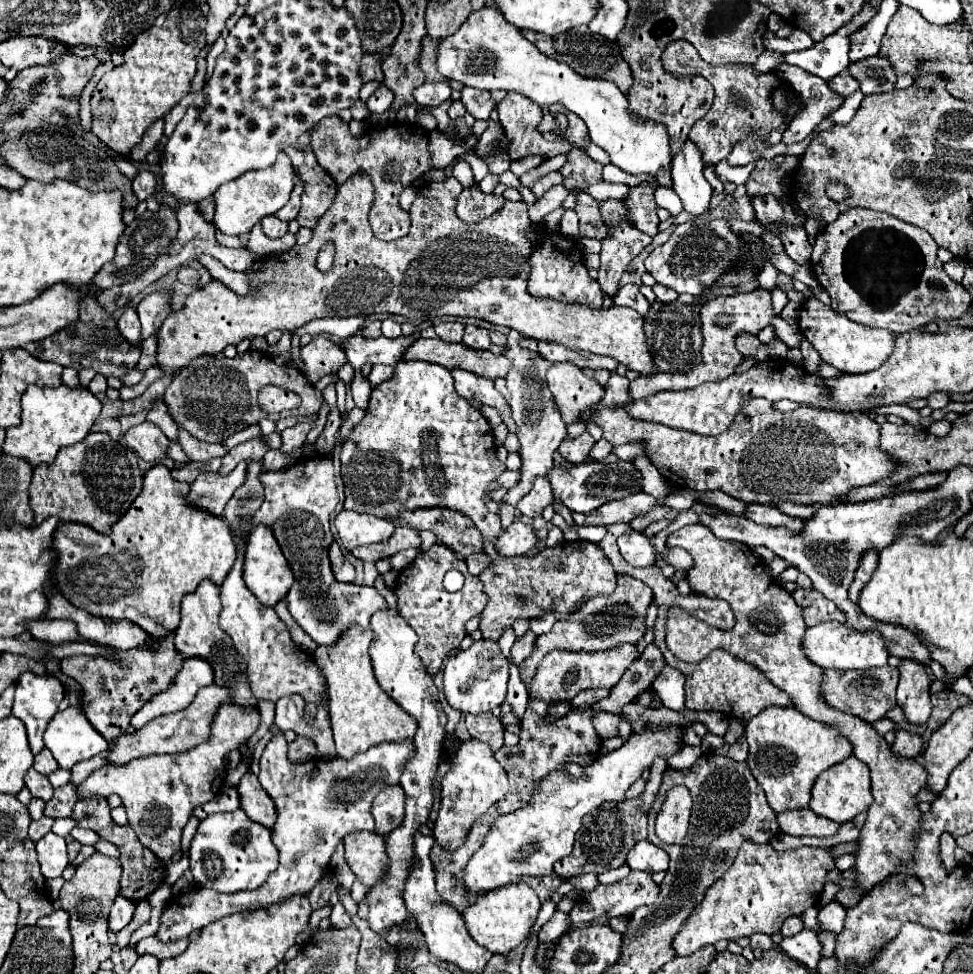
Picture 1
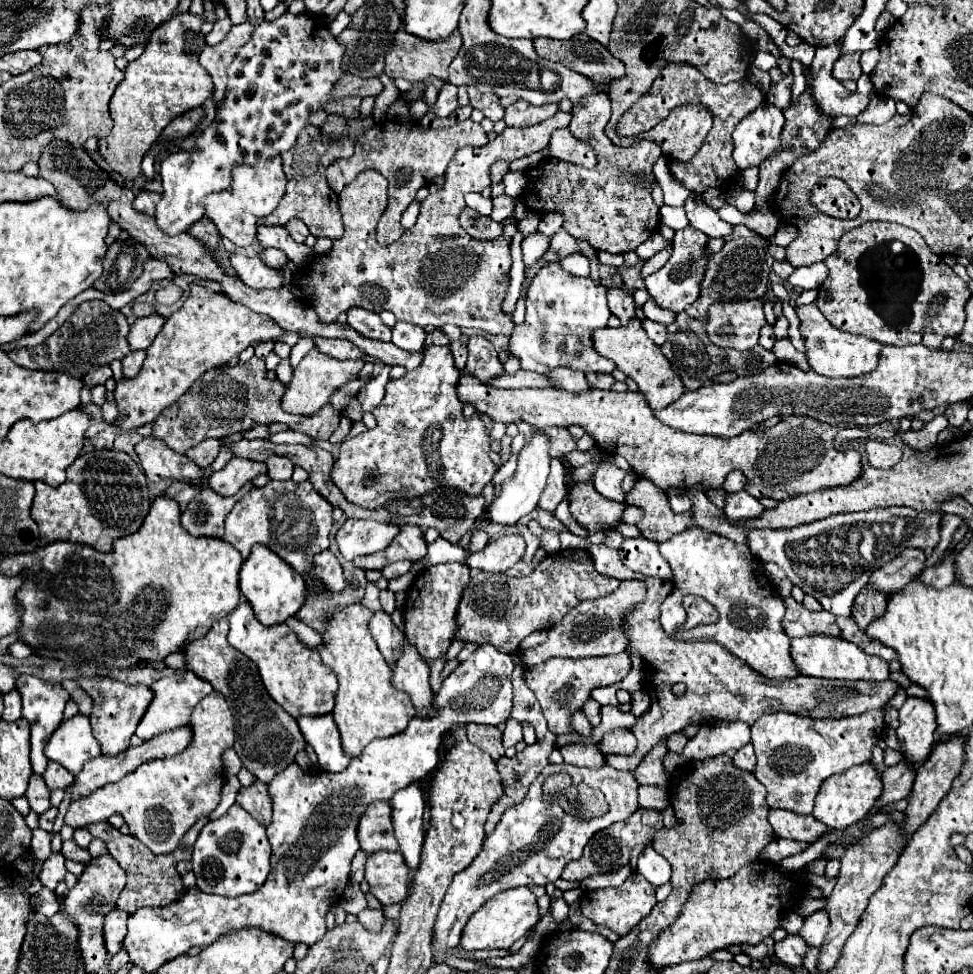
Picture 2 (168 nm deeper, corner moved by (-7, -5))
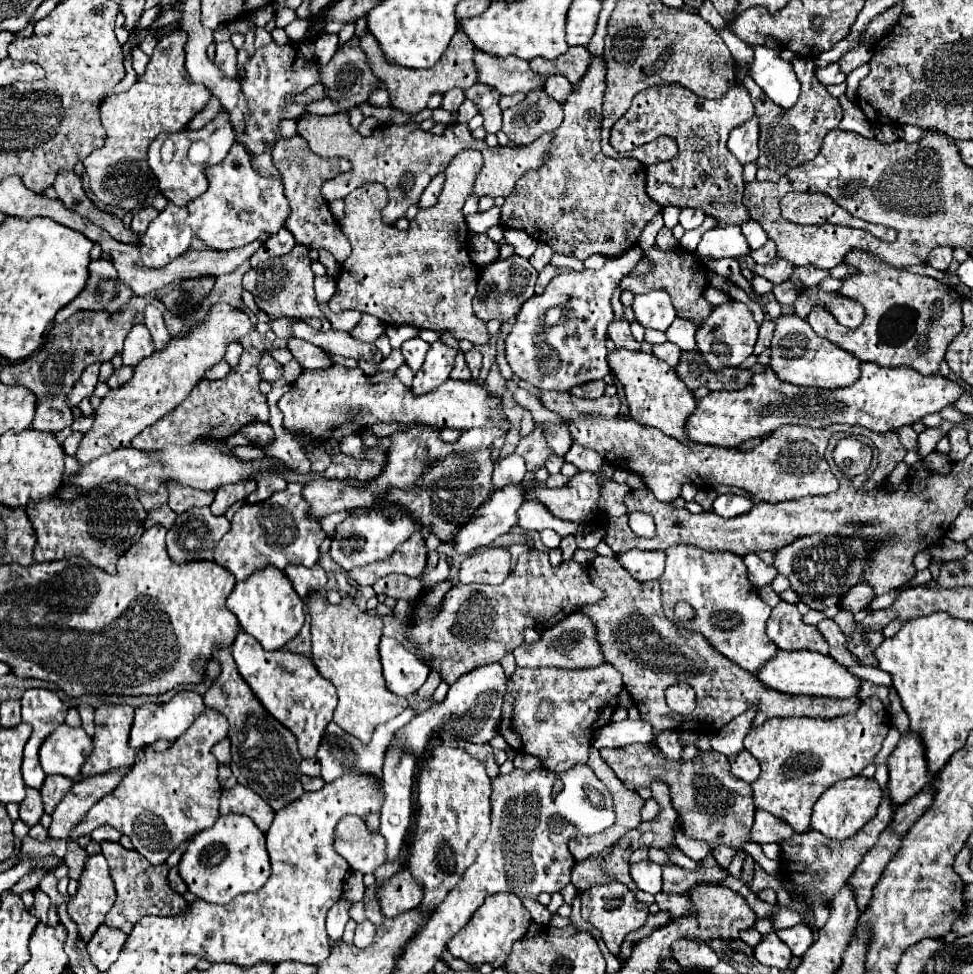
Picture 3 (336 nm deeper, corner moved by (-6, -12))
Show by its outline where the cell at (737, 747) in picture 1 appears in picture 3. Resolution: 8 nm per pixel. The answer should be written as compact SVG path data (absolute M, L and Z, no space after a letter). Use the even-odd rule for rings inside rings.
M740 751L736 761L732 763L732 775L746 781L746 783L752 783L758 779L760 775L760 763L756 757L752 757L748 751Z

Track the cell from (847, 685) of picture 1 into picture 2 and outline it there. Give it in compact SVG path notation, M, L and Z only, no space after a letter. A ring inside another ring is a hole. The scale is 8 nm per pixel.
M605 544L591 546L589 554L595 562L597 572L607 576L617 576L619 580L631 580L639 578L647 584L647 598L645 602L637 604L627 618L625 618L625 630L631 636L631 648L641 654L645 660L645 684L647 694L651 696L651 708L637 718L637 724L631 728L631 732L637 736L637 748L629 756L605 756L605 764L617 768L617 770L635 770L643 756L663 738L673 732L683 730L689 724L707 724L715 720L727 720L727 722L747 722L749 726L763 714L775 714L775 712L791 712L797 716L807 718L843 718L843 716L857 716L873 708L885 708L891 698L901 688L893 680L883 682L869 682L869 680L825 680L825 678L811 678L811 676L799 676L793 680L769 680L749 668L739 658L725 652L715 642L697 640L697 642L677 642L671 640L661 624L659 624L659 608L661 602L673 592L673 582L669 580L657 580L651 576L641 576L639 572L633 572L621 564L619 552L615 548L609 548ZM685 682L687 692L683 698L675 696L671 692L673 684Z

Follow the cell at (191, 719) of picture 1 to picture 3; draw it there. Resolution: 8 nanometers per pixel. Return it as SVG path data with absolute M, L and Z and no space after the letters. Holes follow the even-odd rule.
M120 769L96 777L76 781L70 793L60 801L52 813L52 825L48 827L48 839L68 839L70 831L86 817L90 807L108 795L130 769Z

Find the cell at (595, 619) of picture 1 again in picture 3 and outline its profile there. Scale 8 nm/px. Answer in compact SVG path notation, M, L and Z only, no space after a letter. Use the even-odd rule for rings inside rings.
M572 613L564 617L554 627L546 629L536 643L522 643L514 651L518 667L566 667L566 669L584 669L598 667L604 663L600 645L596 643L596 627L582 613Z

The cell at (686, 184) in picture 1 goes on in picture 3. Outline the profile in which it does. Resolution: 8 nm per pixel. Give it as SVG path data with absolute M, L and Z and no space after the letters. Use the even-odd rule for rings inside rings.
M740 227L710 229L702 235L702 241L696 247L698 255L706 257L742 257L750 253L748 241L742 235Z

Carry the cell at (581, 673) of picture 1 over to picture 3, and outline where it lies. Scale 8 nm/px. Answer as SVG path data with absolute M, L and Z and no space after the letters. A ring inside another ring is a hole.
M606 663L594 669L516 667L504 693L500 735L514 751L542 759L544 767L552 773L584 765L590 741L596 729L612 721L622 689L622 675Z

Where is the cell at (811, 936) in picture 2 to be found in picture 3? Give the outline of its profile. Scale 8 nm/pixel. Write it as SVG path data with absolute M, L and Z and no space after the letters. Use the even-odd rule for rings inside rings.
M798 923L798 925L790 927L790 929L780 929L780 931L776 931L776 935L790 947L792 955L796 955L796 957L802 957L806 953L806 949L814 941L812 929L808 925L804 925L804 923Z

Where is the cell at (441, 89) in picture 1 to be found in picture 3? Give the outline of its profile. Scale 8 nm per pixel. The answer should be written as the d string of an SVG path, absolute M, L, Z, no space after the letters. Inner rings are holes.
M452 89L448 93L444 93L444 101L442 101L442 109L446 111L458 111L458 107L462 105L464 101L464 91L462 89Z

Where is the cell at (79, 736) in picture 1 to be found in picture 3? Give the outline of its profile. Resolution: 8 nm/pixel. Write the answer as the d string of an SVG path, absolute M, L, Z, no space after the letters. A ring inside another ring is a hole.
M60 725L40 747L40 765L46 775L76 779L82 763L92 755L92 737L82 727Z

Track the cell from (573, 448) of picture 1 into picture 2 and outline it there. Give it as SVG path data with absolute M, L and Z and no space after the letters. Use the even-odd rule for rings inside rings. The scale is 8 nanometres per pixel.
M545 428L543 432L553 442L553 446L549 450L549 454L553 458L563 460L563 456L567 456L573 450L577 450L577 440L573 440L573 436L569 436L569 430L565 430L565 428Z

